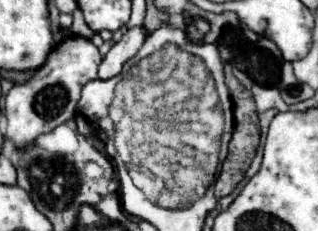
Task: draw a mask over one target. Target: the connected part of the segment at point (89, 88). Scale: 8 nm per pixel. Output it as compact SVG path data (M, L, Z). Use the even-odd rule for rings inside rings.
M116 79L90 81L84 85L82 97L78 103L80 115L86 117L90 123L94 123L106 135L114 135L112 119L108 117L108 107L114 97L114 85L116 85Z

